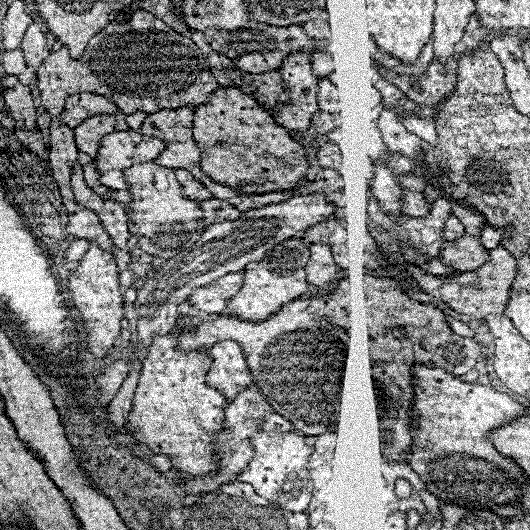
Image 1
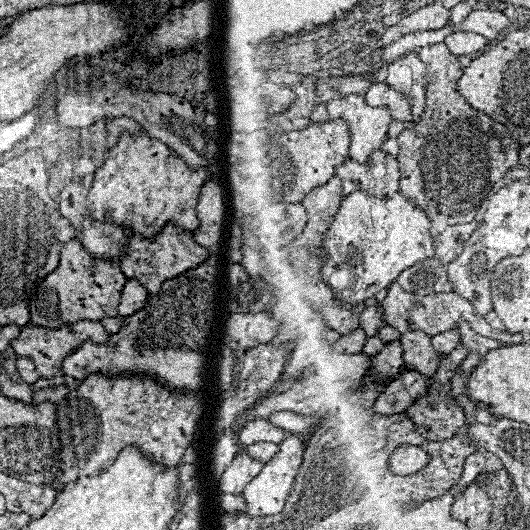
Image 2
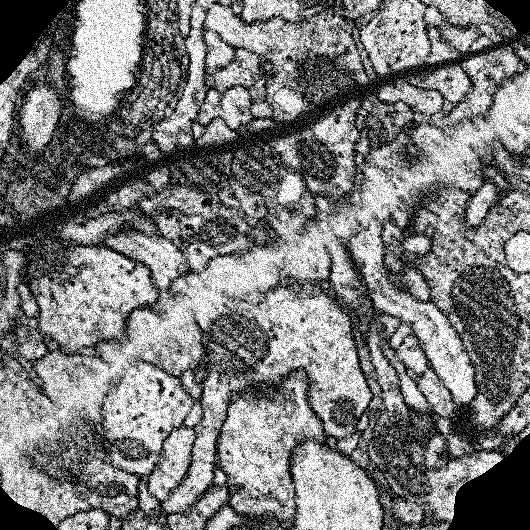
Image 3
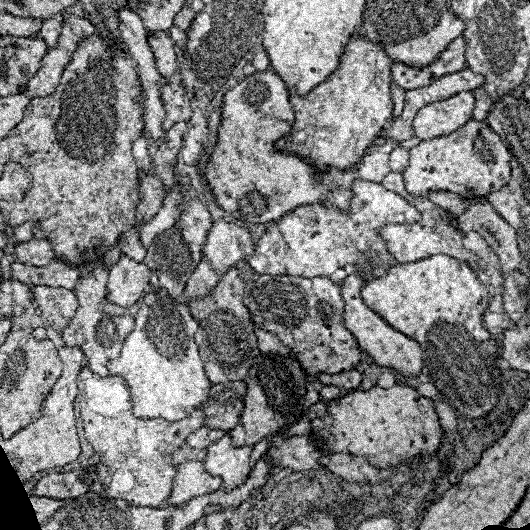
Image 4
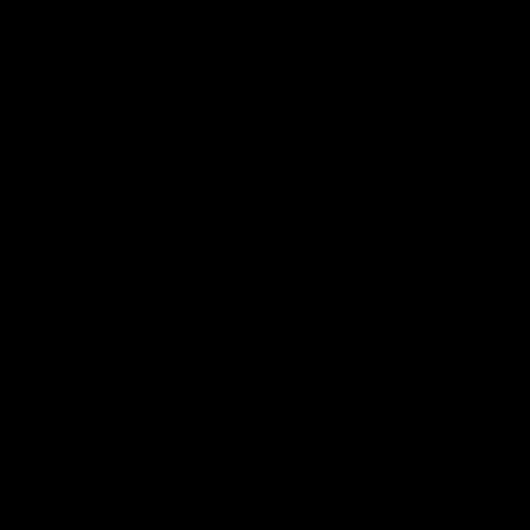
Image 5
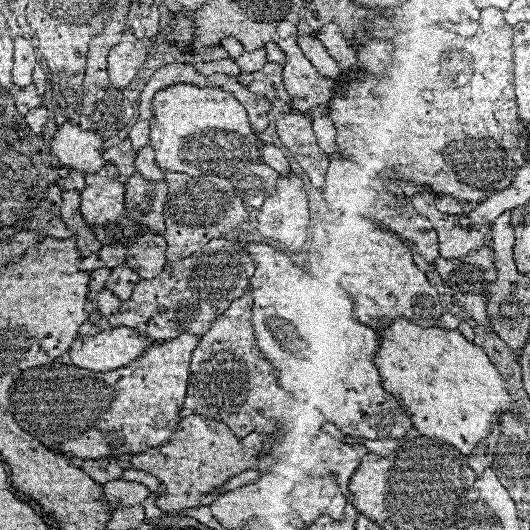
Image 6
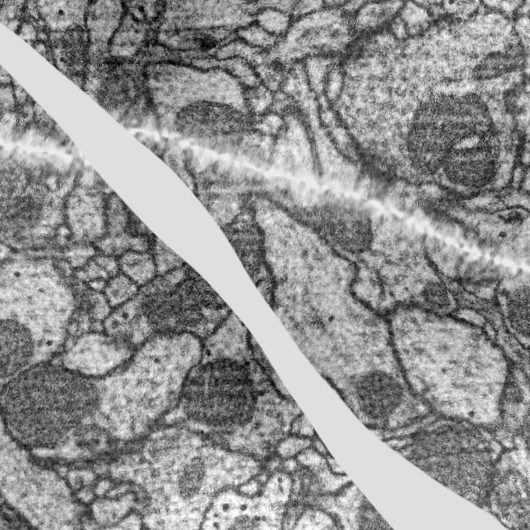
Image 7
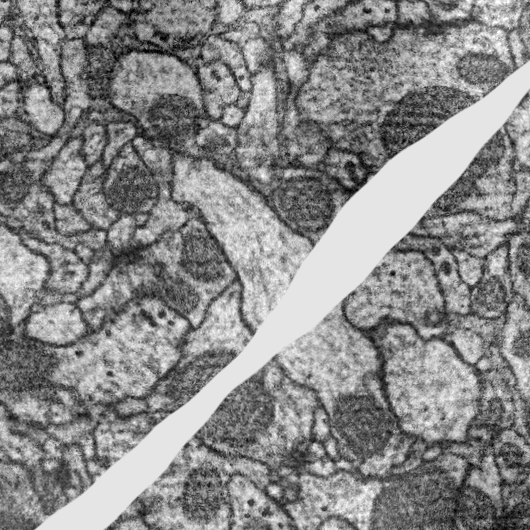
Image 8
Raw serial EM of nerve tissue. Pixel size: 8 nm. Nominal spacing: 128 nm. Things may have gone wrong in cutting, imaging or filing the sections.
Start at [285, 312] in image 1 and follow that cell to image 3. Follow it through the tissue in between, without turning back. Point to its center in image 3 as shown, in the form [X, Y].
[301, 326]

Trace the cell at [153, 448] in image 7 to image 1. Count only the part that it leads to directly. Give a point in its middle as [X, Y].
[230, 376]

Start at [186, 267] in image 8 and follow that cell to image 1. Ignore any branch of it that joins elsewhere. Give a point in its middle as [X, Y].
[213, 298]

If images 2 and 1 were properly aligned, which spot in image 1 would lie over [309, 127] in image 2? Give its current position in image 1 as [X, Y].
[115, 203]

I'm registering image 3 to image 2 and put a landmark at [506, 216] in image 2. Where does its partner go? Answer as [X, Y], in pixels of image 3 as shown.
[391, 62]

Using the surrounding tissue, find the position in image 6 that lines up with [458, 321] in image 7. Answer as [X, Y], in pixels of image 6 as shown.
[439, 322]

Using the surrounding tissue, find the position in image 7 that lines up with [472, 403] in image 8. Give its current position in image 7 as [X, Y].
[488, 372]

